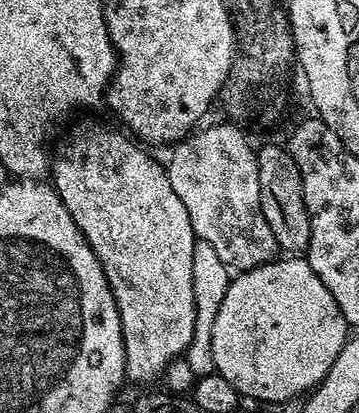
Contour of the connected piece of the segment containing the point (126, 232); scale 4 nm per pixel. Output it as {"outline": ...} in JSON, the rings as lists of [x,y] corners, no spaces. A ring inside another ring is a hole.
{"outline":[[[103,131],[100,135],[71,135],[63,152],[54,156],[49,167],[49,175],[53,180],[53,186],[67,212],[73,217],[77,229],[81,229],[83,239],[93,249],[97,261],[101,261],[101,269],[109,281],[109,287],[113,297],[117,301],[117,313],[121,317],[121,329],[123,330],[123,348],[125,349],[126,378],[135,383],[151,383],[160,378],[163,370],[167,368],[174,359],[180,358],[186,352],[189,341],[193,341],[193,329],[195,328],[195,302],[193,301],[193,249],[195,248],[195,230],[189,221],[189,212],[181,202],[181,197],[173,193],[173,185],[169,185],[166,166],[158,163],[150,155],[146,146],[140,145],[130,134],[119,131]]]}

